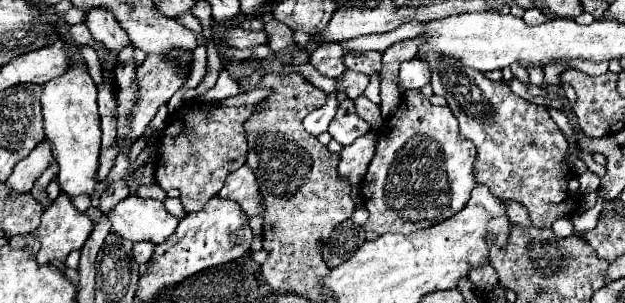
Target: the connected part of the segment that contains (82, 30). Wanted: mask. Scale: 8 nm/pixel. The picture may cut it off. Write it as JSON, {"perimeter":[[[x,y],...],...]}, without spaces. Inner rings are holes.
{"perimeter":[[[86,24],[70,26],[70,28],[68,28],[68,32],[70,32],[70,36],[72,36],[72,40],[74,40],[74,42],[80,42],[80,46],[82,46],[82,44],[86,44],[86,46],[92,46],[92,48],[104,48],[100,42],[96,42],[96,40],[92,38],[92,34],[88,34]]]}

